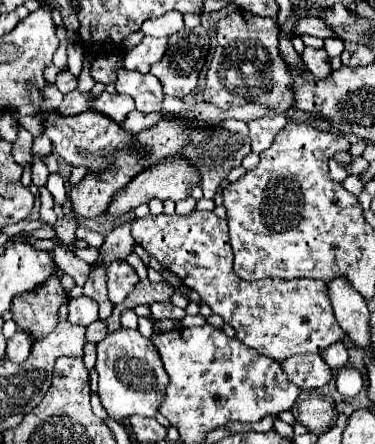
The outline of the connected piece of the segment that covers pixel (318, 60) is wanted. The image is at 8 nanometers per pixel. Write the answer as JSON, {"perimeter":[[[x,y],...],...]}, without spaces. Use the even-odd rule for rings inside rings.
{"perimeter":[[[305,47],[305,51],[301,53],[301,59],[305,61],[307,69],[313,73],[315,79],[329,79],[333,69],[329,65],[329,57],[325,53],[325,49],[309,49]]]}

